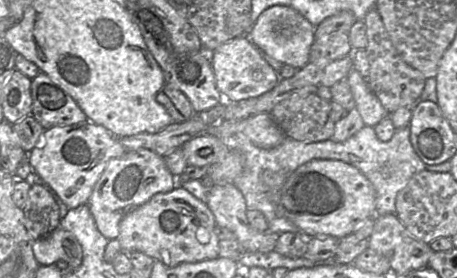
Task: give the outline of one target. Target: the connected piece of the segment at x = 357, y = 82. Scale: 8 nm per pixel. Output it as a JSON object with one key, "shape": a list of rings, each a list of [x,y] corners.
{"shape":[[[353,68],[347,75],[347,80],[353,94],[355,108],[360,113],[366,126],[374,127],[382,119],[389,117],[390,114],[359,72]]]}

